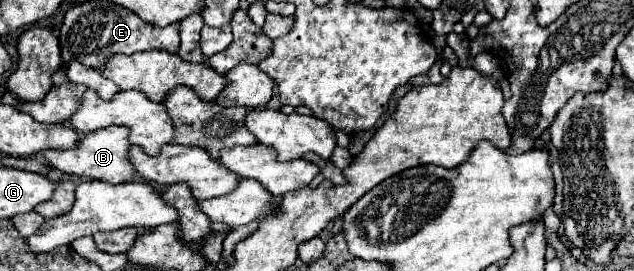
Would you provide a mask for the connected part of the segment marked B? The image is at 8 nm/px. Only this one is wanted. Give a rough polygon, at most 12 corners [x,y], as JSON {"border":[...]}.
{"border":[[127,129],[83,135],[75,149],[43,159],[67,175],[131,181]]}

